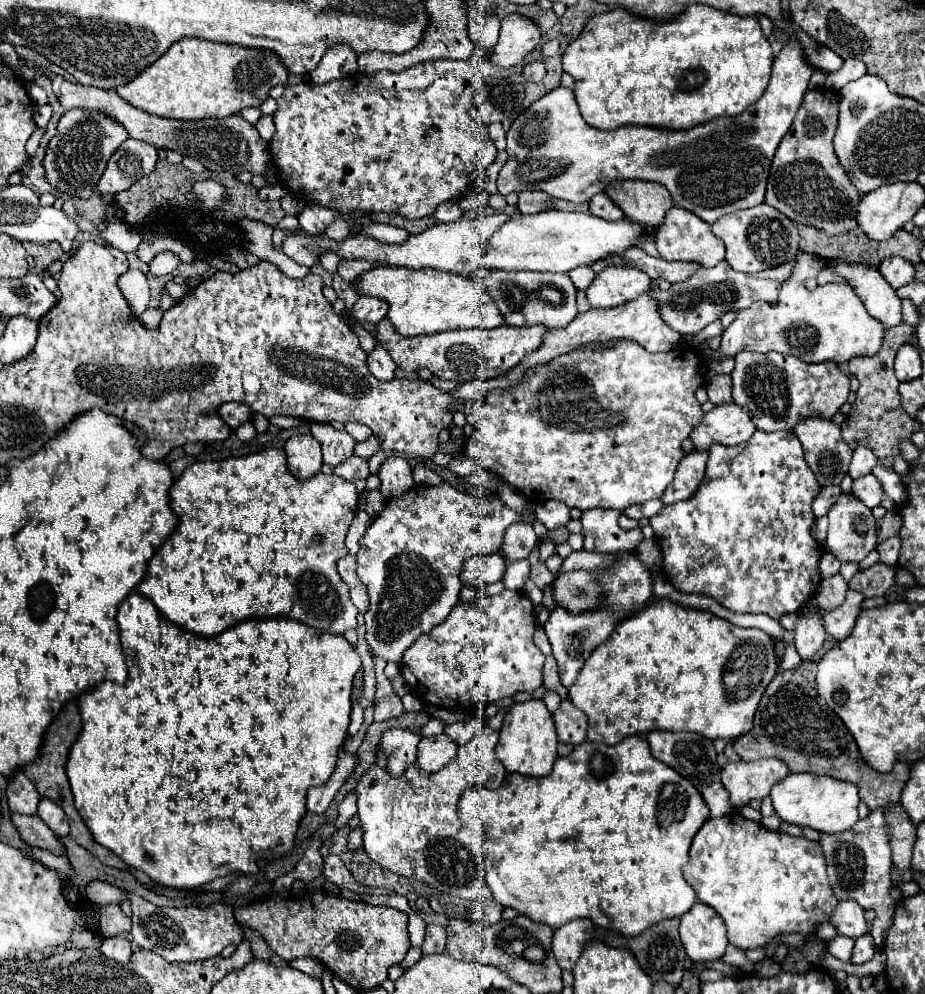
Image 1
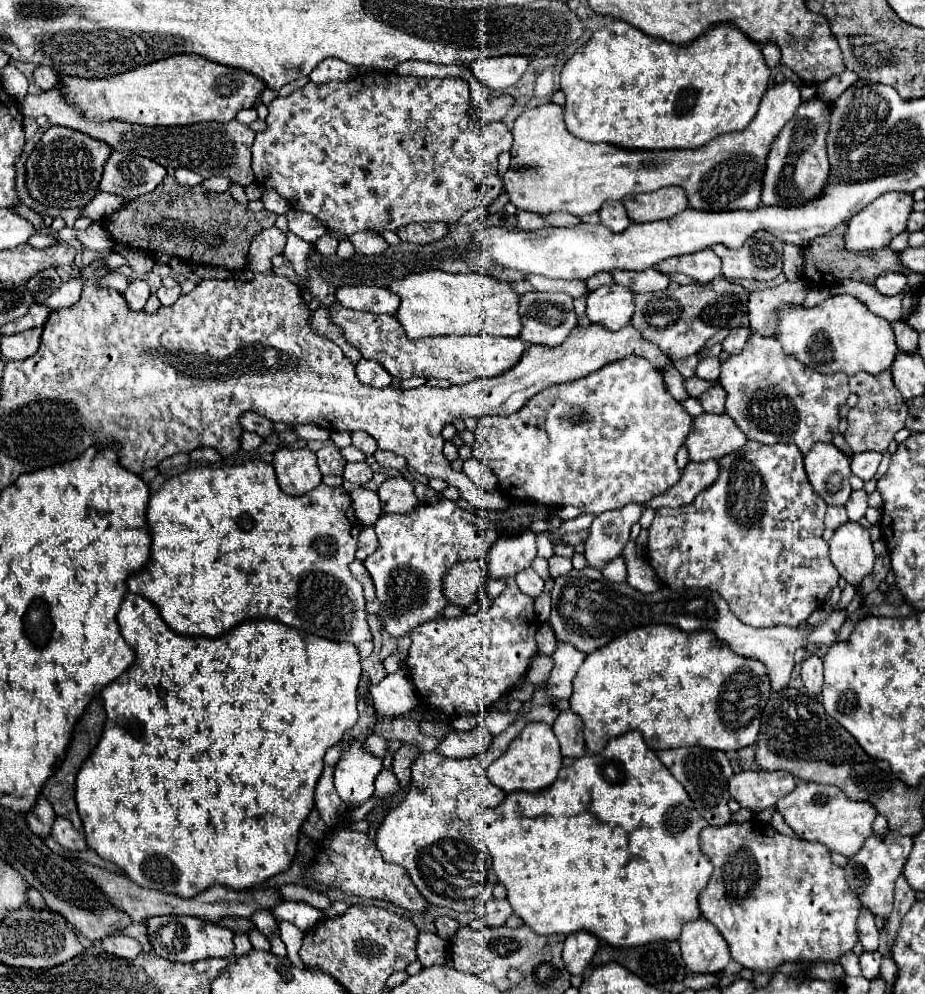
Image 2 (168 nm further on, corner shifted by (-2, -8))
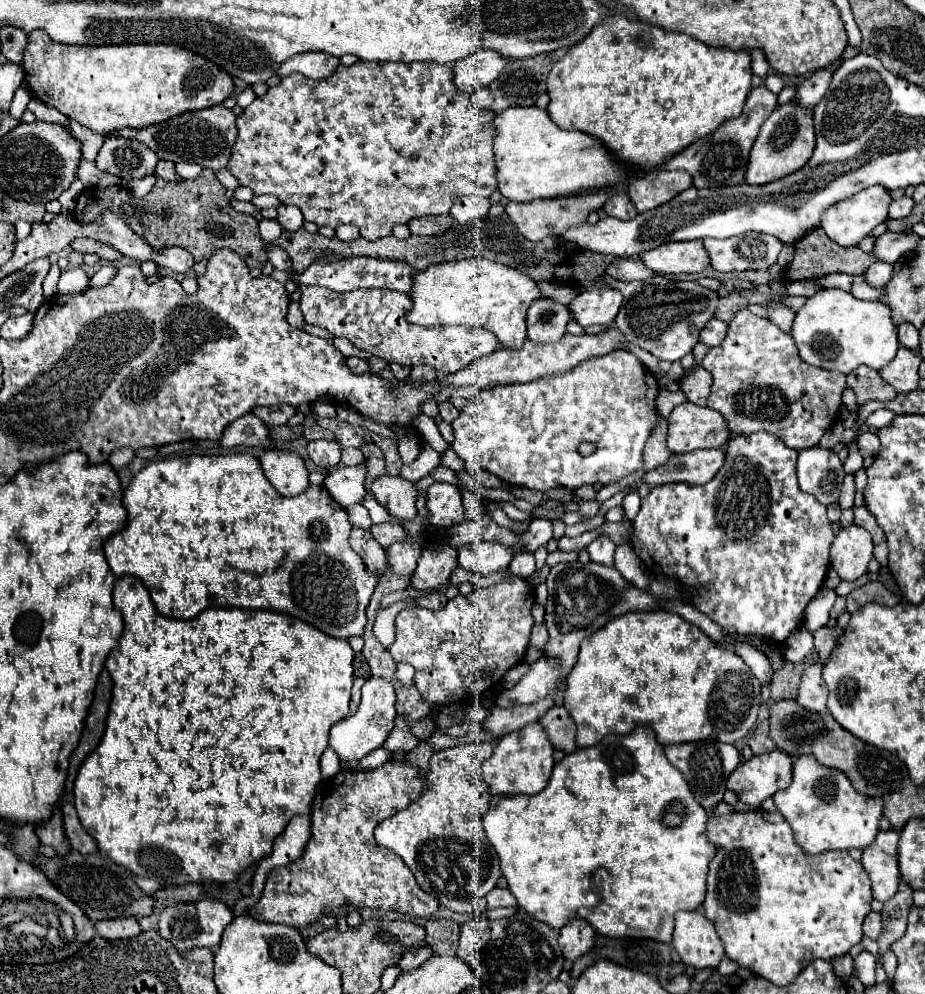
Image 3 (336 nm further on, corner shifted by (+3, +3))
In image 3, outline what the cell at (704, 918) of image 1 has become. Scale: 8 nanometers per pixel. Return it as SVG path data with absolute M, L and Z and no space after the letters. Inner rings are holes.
M701 910L677 912L673 946L681 960L691 968L717 968L723 954L723 944L713 922Z

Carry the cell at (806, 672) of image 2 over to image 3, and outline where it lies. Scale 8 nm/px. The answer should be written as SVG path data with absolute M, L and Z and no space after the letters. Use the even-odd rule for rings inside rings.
M815 662L803 674L797 702L805 706L805 710L813 710L817 714L825 714L827 710L827 684L821 678L821 666Z

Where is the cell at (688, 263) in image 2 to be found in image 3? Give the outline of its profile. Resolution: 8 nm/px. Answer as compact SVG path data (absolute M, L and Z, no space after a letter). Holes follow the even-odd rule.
M703 240L667 242L643 254L643 264L657 274L695 274L709 266Z

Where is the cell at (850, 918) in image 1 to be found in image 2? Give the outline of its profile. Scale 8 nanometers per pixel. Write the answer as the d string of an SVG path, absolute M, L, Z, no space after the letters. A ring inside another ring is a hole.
M862 909L858 915L858 941L862 943L864 951L878 949L878 929L874 925L874 915L868 909Z

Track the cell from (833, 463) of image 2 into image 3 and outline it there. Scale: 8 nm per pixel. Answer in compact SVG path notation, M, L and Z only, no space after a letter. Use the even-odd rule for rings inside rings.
M813 446L799 452L797 476L803 492L815 496L823 506L837 504L843 484L843 464L831 450Z

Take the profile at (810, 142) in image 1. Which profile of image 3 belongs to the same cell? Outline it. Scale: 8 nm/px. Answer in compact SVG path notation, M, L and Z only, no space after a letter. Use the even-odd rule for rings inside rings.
M795 102L779 106L761 126L757 140L753 142L749 164L745 172L745 182L749 184L767 184L777 178L785 178L807 164L815 148L815 130L813 118L807 110L799 108Z

